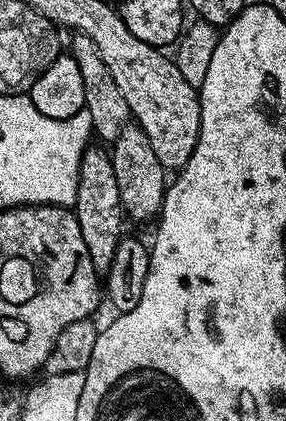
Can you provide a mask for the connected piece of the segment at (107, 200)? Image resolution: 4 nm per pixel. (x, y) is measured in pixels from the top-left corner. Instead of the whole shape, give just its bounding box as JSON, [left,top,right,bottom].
[73,146,125,274]

